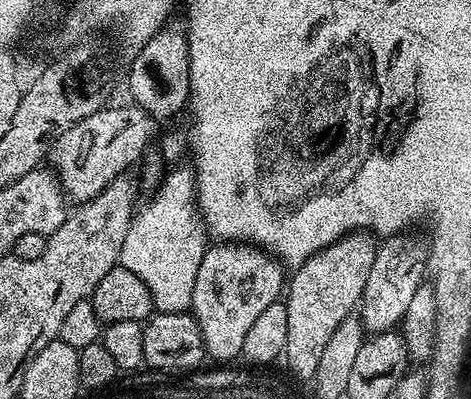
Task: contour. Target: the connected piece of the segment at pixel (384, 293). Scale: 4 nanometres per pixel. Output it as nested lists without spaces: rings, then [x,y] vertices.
[[[395,234],[381,243],[375,251],[372,269],[365,282],[362,303],[358,308],[358,316],[367,333],[378,335],[395,329],[402,321],[418,286],[425,276],[423,260],[426,250],[414,246],[408,234]]]

